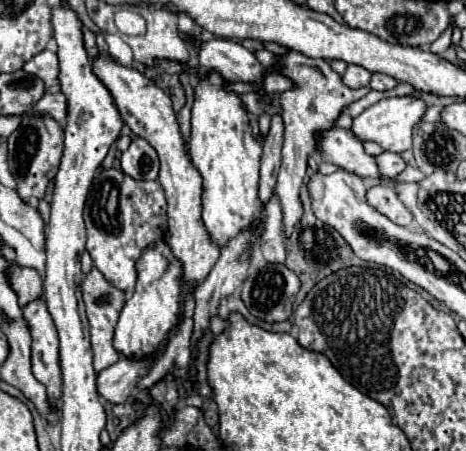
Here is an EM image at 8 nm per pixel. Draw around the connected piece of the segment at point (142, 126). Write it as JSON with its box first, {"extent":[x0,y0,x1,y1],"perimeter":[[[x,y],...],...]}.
{"extent":[93,55,221,285],"perimeter":[[[99,55],[99,59],[93,61],[93,71],[101,79],[101,83],[109,89],[109,93],[113,95],[123,121],[131,127],[131,131],[137,137],[145,139],[157,151],[159,161],[161,161],[159,183],[163,185],[165,197],[169,203],[167,215],[169,215],[171,237],[167,243],[169,243],[173,255],[183,263],[185,285],[201,283],[207,277],[207,273],[211,271],[211,267],[215,265],[215,261],[219,259],[221,247],[211,241],[209,231],[205,229],[205,225],[201,225],[203,181],[201,181],[201,173],[197,173],[197,167],[193,165],[193,161],[189,161],[185,141],[181,137],[177,115],[171,107],[169,95],[163,93],[153,81],[143,77],[139,71],[127,69],[127,67],[119,65],[115,59],[107,59],[103,55]]]}

